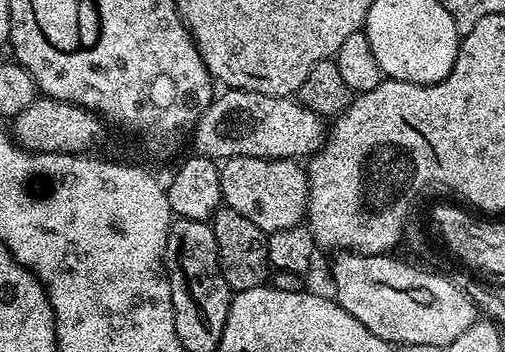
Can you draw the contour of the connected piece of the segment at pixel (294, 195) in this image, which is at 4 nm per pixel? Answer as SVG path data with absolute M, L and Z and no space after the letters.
M228 157L221 162L220 187L225 208L244 215L251 223L256 223L263 233L282 232L303 224L310 184L306 182L305 168L294 159L271 159L268 157Z

